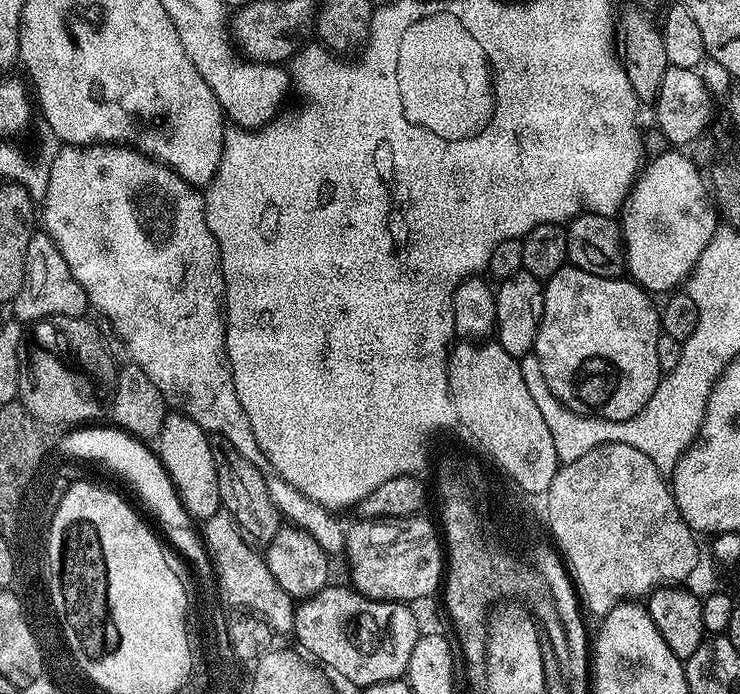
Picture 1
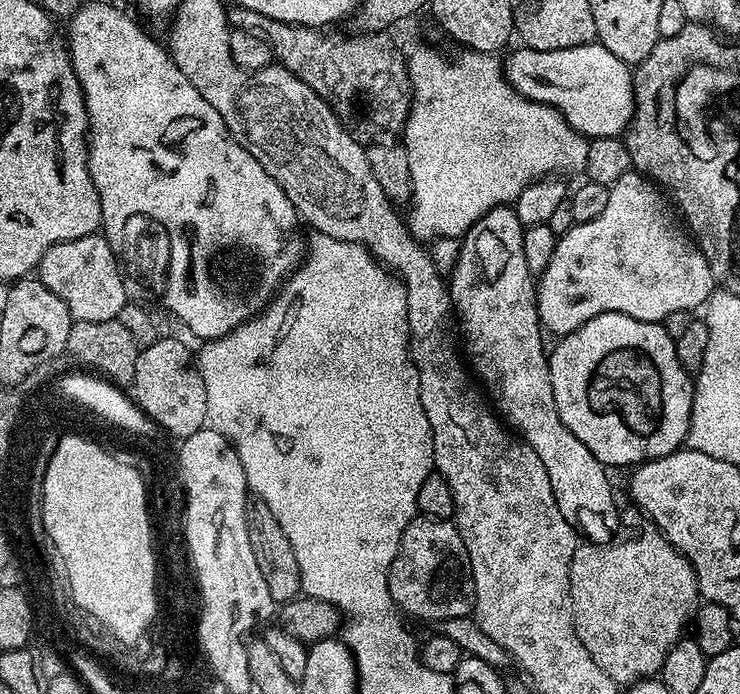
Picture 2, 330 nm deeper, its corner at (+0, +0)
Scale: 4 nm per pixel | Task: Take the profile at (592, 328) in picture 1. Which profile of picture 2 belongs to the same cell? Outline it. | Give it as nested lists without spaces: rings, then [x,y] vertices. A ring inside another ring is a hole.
[[[603,312],[590,318],[590,322],[586,322],[578,330],[568,333],[567,336],[559,337],[555,342],[557,343],[556,349],[551,349],[548,357],[548,369],[550,370],[550,382],[554,386],[554,402],[558,406],[558,414],[564,425],[572,431],[574,438],[578,438],[578,442],[582,442],[582,446],[586,446],[586,450],[590,450],[594,454],[594,458],[598,458],[600,464],[611,466],[613,469],[615,469],[614,467],[624,468],[627,464],[639,466],[645,460],[657,460],[671,452],[681,451],[682,445],[688,438],[688,427],[692,425],[694,380],[678,362],[676,342],[667,334],[663,323],[630,318],[626,314],[617,312]]]

